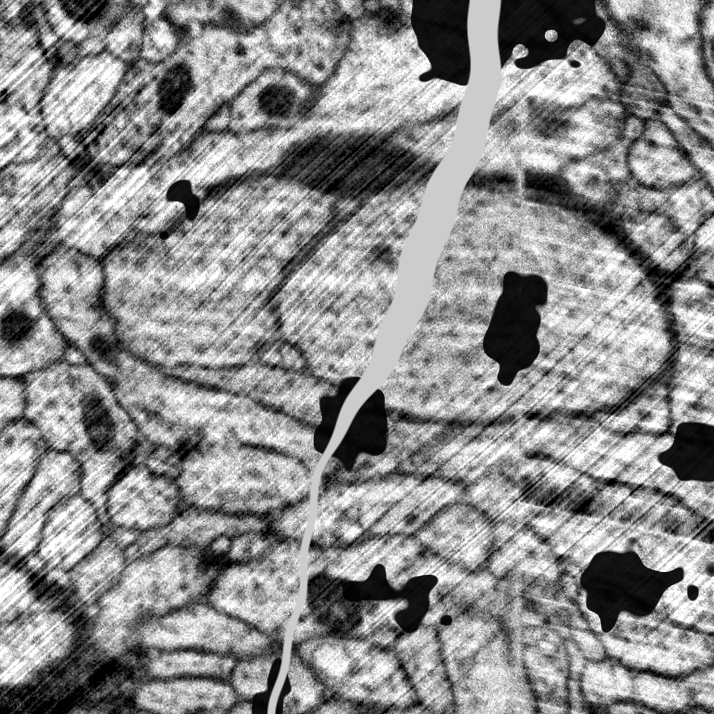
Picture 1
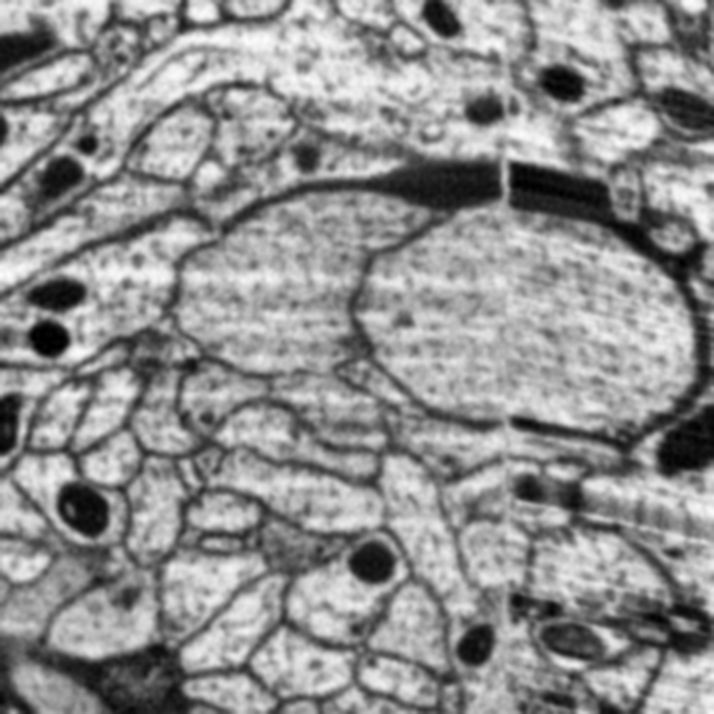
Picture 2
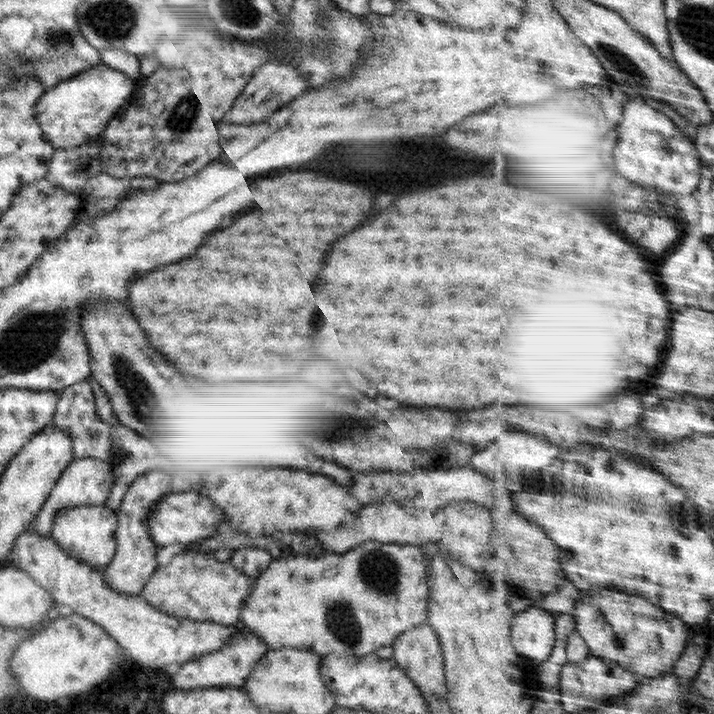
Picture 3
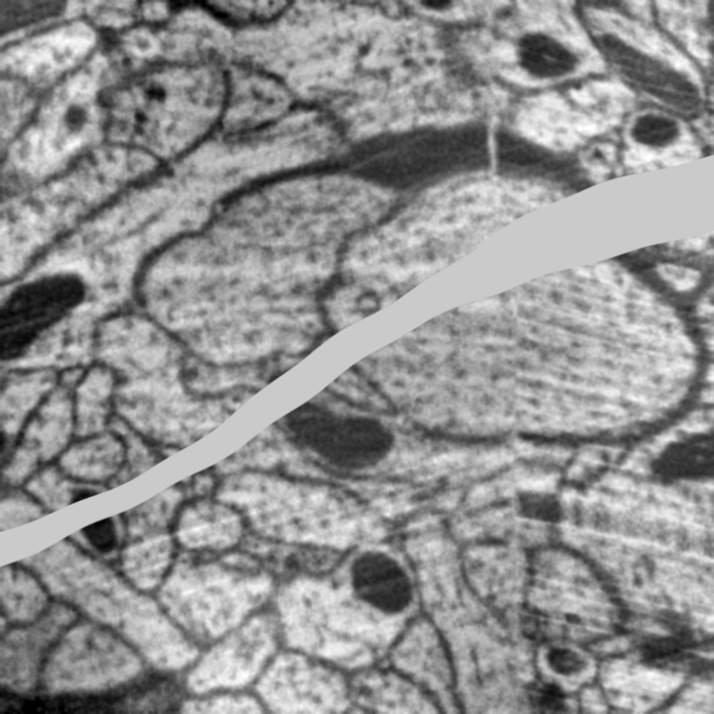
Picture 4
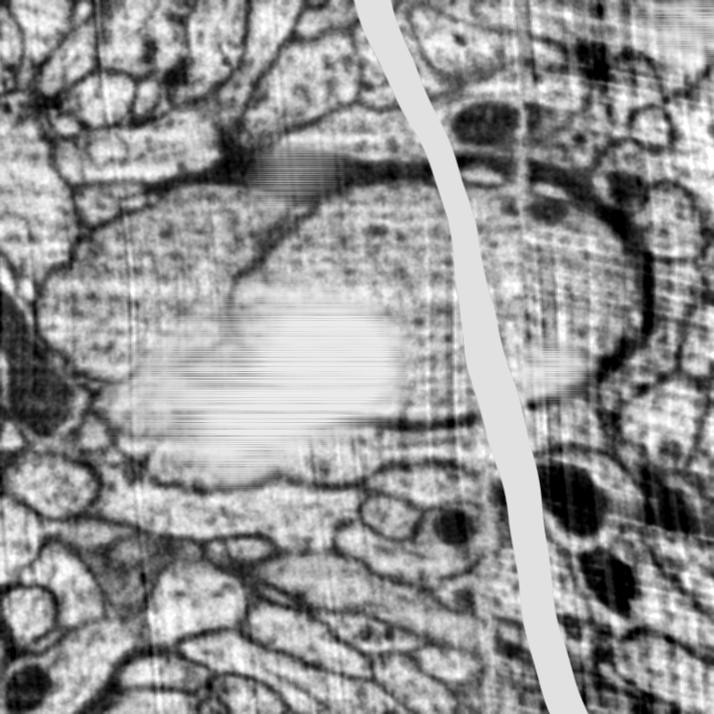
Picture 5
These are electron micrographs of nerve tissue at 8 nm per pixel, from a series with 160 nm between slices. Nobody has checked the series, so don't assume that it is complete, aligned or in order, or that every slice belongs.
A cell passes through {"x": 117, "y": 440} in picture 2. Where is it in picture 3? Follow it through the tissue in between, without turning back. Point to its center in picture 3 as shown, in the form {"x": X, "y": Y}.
{"x": 87, "y": 483}

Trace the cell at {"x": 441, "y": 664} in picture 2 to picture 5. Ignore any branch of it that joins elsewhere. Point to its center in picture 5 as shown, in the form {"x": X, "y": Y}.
{"x": 397, "y": 673}

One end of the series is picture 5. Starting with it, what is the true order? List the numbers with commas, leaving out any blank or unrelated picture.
5, 1, 3, 4, 2

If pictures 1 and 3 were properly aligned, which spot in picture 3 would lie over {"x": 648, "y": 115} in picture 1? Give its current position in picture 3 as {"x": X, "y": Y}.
{"x": 625, "y": 98}

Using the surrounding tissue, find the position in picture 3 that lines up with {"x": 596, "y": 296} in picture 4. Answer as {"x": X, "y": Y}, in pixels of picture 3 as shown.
{"x": 575, "y": 253}

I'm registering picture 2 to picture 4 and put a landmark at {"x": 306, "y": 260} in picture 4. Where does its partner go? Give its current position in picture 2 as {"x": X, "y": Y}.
{"x": 312, "y": 273}

